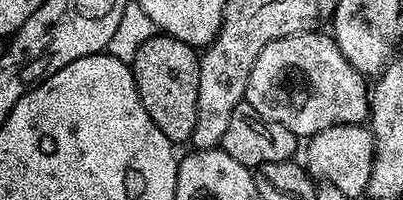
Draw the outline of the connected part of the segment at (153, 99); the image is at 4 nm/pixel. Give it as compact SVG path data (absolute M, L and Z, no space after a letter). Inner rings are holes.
M155 35L149 37L136 51L132 68L136 91L144 111L160 127L160 131L171 143L189 142L196 127L196 103L200 95L200 63L195 46L175 37Z

